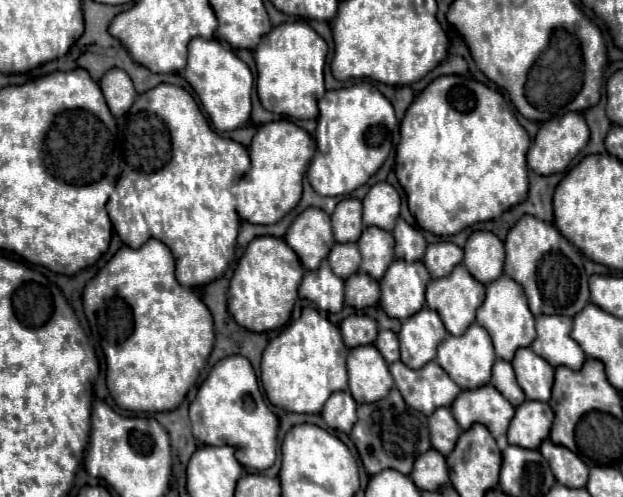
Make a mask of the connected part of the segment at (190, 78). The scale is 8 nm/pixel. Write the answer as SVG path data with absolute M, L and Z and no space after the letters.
M195 37L189 43L189 59L183 77L197 93L205 113L209 115L217 131L233 131L249 123L253 75L249 67L233 51L225 49L219 41Z

